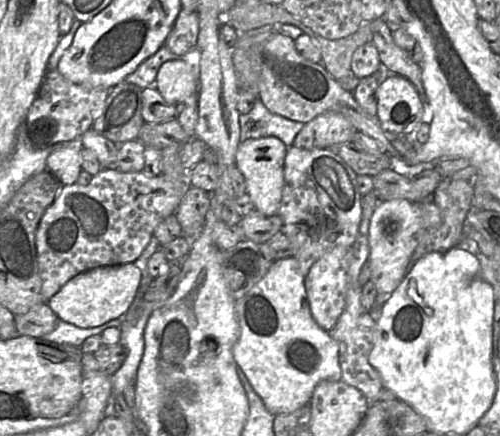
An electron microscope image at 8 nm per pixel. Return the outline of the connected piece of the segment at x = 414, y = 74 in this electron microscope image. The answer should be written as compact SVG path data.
M379 18L372 21L372 42L378 51L382 67L392 73L404 76L414 85L423 103L425 111L424 120L430 124L433 113L422 84L420 65L414 62L404 50L394 43L392 31L384 19Z

